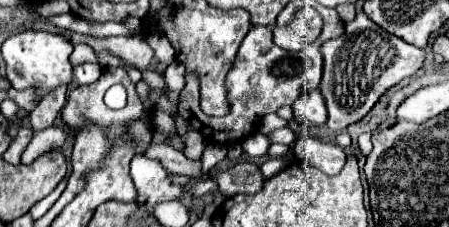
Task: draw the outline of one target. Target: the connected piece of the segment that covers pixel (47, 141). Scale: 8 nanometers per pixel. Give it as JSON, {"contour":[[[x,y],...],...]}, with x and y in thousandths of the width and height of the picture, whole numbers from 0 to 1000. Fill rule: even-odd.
{"contour":[[[102,559],[94,577],[80,577],[67,639],[49,674],[49,718],[71,718],[85,683],[111,665],[111,656],[134,656],[151,612],[151,586],[143,559]]]}

